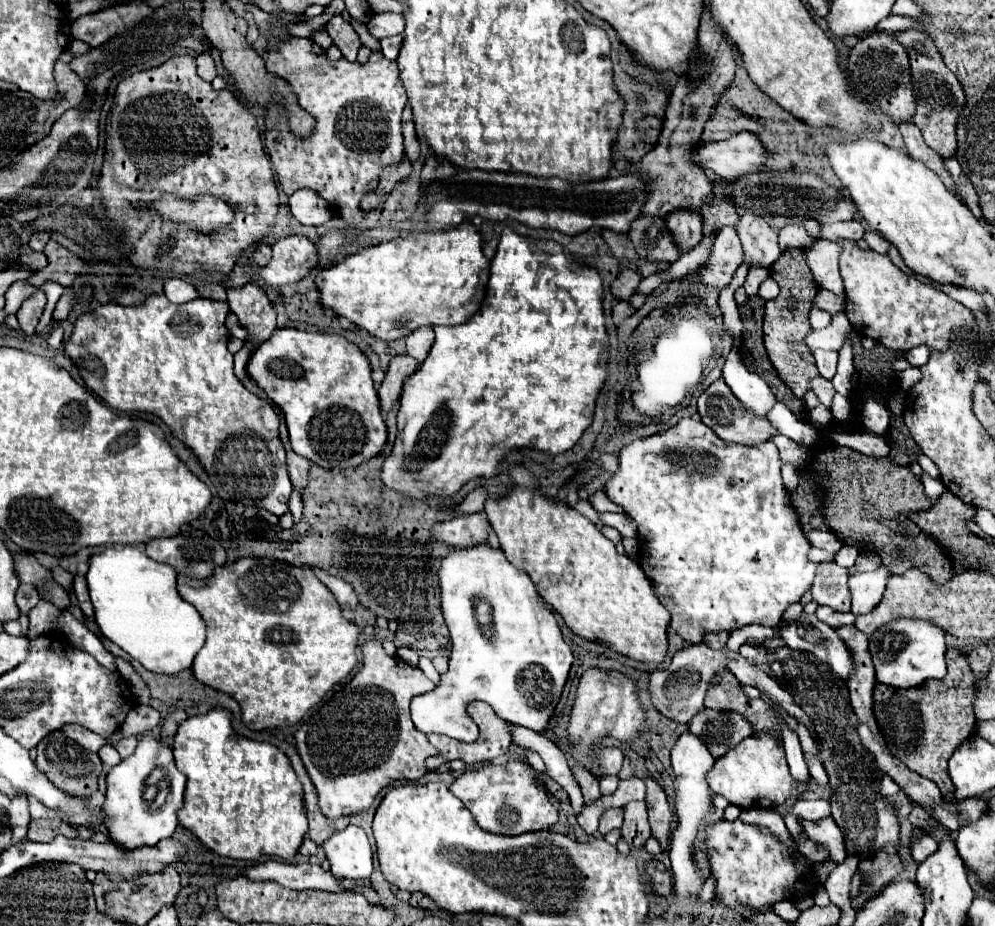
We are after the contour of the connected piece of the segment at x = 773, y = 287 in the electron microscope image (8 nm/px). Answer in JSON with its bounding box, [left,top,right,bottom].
[759,276,779,298]

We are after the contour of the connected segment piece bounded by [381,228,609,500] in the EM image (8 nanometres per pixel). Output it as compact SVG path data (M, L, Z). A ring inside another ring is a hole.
M505 228L501 234L501 242L497 248L495 258L491 260L491 276L487 284L487 294L485 294L485 304L473 318L465 320L461 326L437 326L435 328L435 342L425 358L425 362L419 366L417 372L413 372L403 386L401 400L399 400L399 414L397 414L397 440L393 446L393 452L389 458L383 462L381 468L381 480L385 480L385 486L399 490L407 498L413 500L423 500L429 496L455 496L463 484L475 478L493 478L497 476L495 464L503 462L503 454L507 450L519 450L519 448L533 448L539 452L547 454L561 454L565 450L571 450L585 428L593 420L593 410L595 410L595 398L599 394L599 388L605 382L607 368L597 368L599 366L599 356L603 348L609 342L607 330L605 330L605 316L601 308L601 294L603 294L603 282L601 276L595 268L575 264L575 270L569 270L569 260L563 254L563 248L557 242L551 240L527 240L519 234L515 234L511 228Z

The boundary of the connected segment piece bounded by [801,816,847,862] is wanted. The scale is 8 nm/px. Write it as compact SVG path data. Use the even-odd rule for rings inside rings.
M831 816L823 818L823 820L817 820L817 822L807 822L805 820L801 824L803 824L803 830L807 832L807 836L813 842L829 848L831 862L843 862L847 858L847 854L845 854L845 840L841 838L841 830L833 822Z

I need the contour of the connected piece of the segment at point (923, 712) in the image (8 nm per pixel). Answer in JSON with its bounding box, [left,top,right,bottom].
[875,648,977,796]

